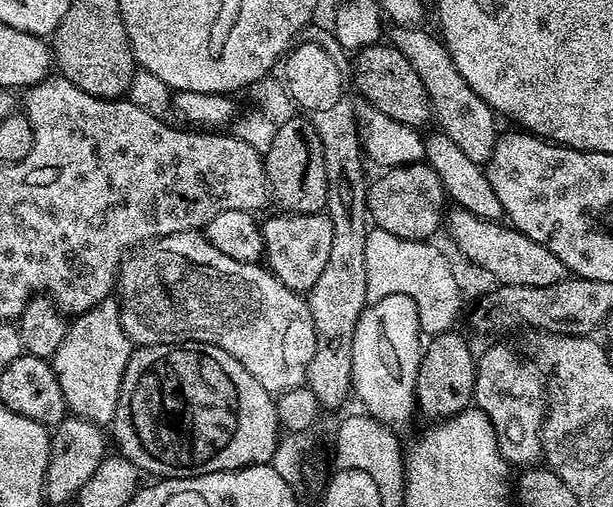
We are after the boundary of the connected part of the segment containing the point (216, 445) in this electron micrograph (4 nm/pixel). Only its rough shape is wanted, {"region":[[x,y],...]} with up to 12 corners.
{"region":[[211,344],[137,346],[111,438],[138,471],[272,463],[277,404]]}

